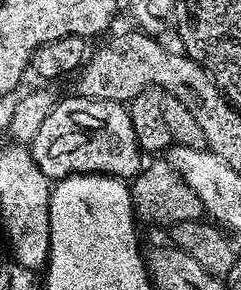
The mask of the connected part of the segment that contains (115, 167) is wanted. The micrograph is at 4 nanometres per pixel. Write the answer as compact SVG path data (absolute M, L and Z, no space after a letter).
M71 95L55 100L44 115L35 137L28 141L32 160L49 179L93 173L119 179L133 179L144 168L144 154L132 131L129 108L121 101L101 101Z

